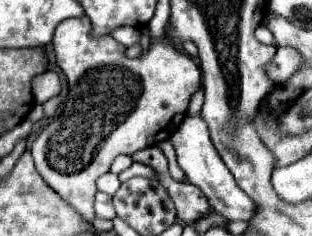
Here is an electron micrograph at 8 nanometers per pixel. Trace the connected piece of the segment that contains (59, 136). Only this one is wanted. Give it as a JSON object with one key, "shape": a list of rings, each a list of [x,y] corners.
{"shape":[[[87,16],[63,20],[55,28],[53,46],[57,54],[57,66],[63,70],[69,84],[69,96],[61,114],[33,140],[31,154],[43,180],[57,190],[57,194],[63,196],[81,216],[85,216],[85,220],[93,220],[93,198],[97,192],[95,180],[109,172],[115,156],[131,156],[137,150],[171,138],[187,114],[191,94],[201,86],[201,70],[197,62],[175,48],[165,34],[157,40],[151,40],[147,54],[141,54],[139,58],[127,58],[125,46],[115,42],[111,36],[91,36],[91,22]]]}

